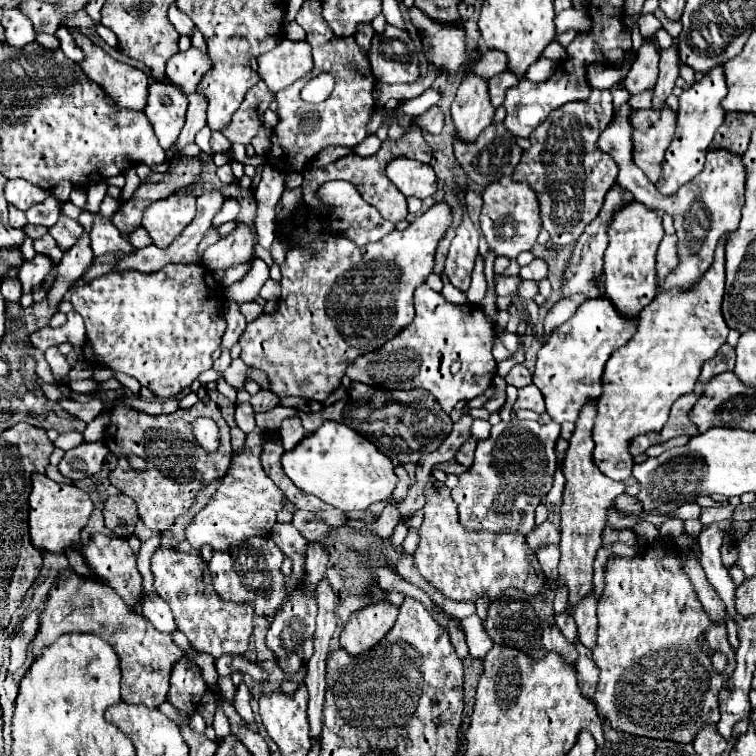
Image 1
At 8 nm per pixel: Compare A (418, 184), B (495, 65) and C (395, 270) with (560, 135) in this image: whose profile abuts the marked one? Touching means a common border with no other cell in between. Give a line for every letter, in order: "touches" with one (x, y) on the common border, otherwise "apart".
A: apart
B: apart
C: apart

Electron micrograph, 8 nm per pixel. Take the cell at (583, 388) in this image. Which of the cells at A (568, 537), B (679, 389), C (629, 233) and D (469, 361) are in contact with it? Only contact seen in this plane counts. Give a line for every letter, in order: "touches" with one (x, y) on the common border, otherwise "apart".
A: touches (582, 406)
B: touches (611, 355)
C: touches (618, 308)
D: apart

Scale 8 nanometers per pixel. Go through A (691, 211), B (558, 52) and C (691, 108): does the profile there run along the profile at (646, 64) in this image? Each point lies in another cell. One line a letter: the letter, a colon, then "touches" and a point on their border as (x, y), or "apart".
A: touches (625, 89)
B: apart
C: apart

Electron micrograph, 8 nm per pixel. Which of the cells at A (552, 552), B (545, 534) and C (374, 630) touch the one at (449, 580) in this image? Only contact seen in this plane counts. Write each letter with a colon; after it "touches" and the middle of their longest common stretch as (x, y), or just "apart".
A: touches (539, 562)
B: touches (527, 545)
C: apart

